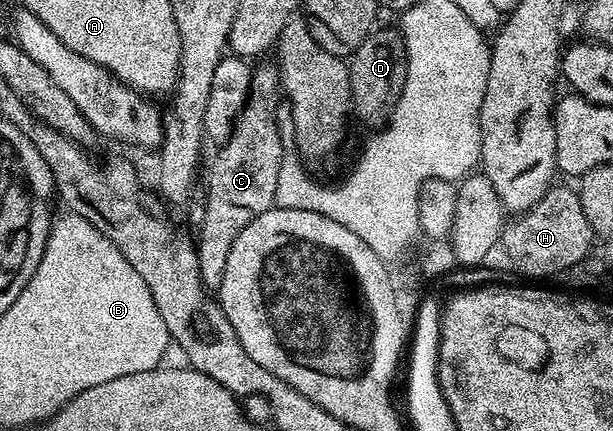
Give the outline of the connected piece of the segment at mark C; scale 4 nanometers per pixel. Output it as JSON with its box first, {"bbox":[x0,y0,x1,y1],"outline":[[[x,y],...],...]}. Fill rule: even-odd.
{"bbox":[197,65,285,291],"outline":[[[257,65],[252,70],[250,95],[232,122],[230,139],[219,147],[211,165],[211,178],[207,181],[205,195],[207,214],[204,225],[197,229],[199,270],[203,285],[209,291],[217,291],[221,287],[225,263],[229,263],[229,251],[237,235],[241,235],[241,231],[249,227],[257,215],[275,205],[277,175],[281,171],[285,142],[277,125],[279,103],[283,101],[280,70],[271,65]]]}

